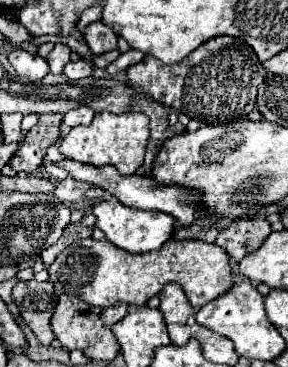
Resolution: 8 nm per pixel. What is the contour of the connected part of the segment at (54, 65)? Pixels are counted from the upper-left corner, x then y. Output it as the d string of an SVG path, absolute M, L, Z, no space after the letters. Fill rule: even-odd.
M58 43L55 48L48 54L47 61L50 67L50 72L60 74L64 66L70 61L70 49L68 46Z

